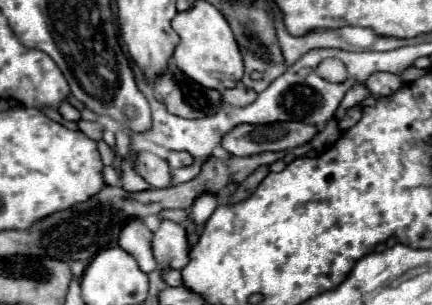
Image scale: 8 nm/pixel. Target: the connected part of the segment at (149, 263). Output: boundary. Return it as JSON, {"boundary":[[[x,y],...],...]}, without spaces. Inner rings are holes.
{"boundary":[[[131,218],[131,222],[127,222],[127,226],[123,226],[119,232],[117,242],[125,252],[135,256],[143,272],[153,272],[157,268],[157,262],[151,254],[151,230],[141,218]]]}

